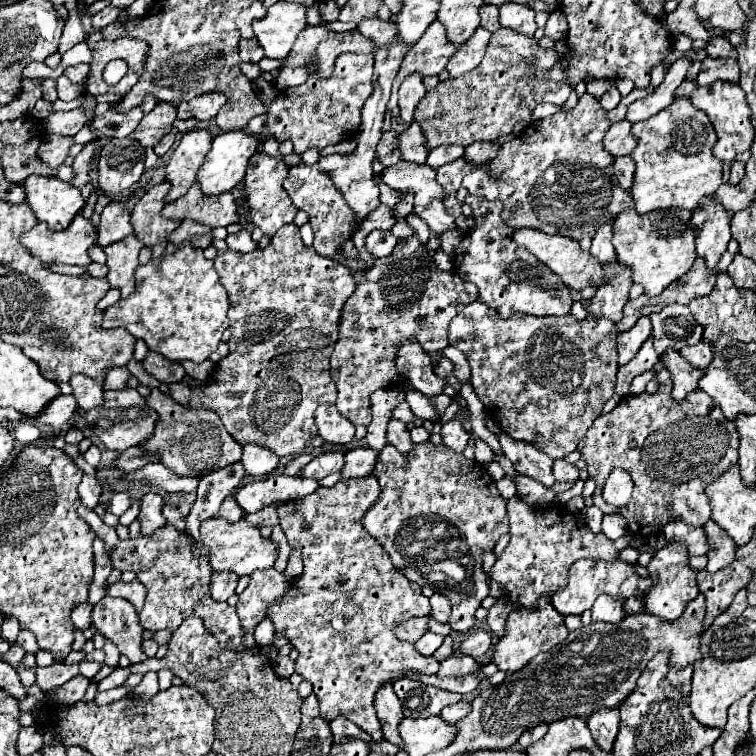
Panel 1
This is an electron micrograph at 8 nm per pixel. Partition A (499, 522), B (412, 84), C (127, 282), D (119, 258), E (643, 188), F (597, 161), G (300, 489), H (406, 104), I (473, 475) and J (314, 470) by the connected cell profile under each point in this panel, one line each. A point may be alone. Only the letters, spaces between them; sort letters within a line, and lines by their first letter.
A I
B H
C D
E
F
G
J

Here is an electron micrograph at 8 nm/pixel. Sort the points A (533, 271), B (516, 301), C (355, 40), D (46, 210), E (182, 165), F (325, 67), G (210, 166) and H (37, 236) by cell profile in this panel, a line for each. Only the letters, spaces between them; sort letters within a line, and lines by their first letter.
A B
C F
D
E
G
H

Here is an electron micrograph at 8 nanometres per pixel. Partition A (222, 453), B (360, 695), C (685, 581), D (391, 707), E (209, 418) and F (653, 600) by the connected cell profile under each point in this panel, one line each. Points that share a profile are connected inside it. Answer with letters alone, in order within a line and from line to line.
A E
B
C F
D

